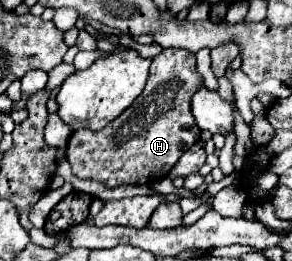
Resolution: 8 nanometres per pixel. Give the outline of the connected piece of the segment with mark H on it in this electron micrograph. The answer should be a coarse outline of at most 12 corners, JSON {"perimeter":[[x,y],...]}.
{"perimeter":[[163,49],[123,117],[67,161],[105,187],[153,185],[201,137],[195,55]]}

